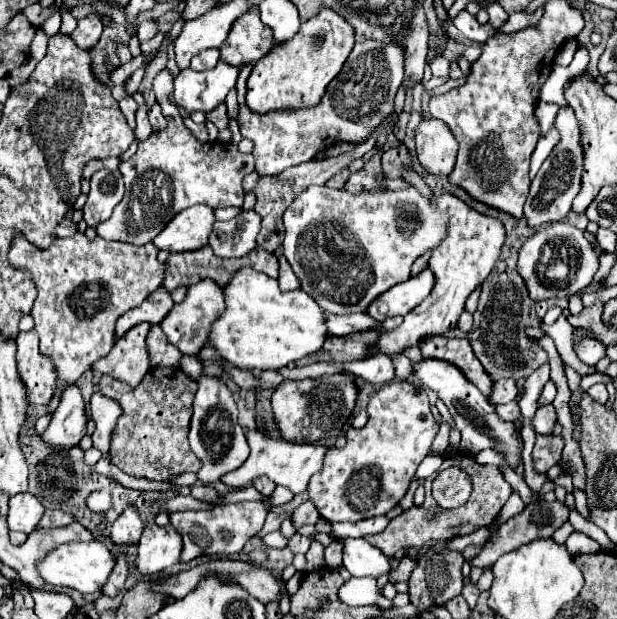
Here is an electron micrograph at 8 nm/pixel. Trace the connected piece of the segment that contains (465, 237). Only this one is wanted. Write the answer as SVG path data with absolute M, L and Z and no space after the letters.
M443 193L441 197L437 197L435 207L439 207L439 211L443 211L449 217L447 235L445 235L443 243L439 243L439 247L435 247L435 251L431 253L431 259L429 259L429 267L435 273L435 287L423 303L419 303L413 311L409 311L405 315L403 323L397 329L393 329L389 333L385 331L381 335L377 347L385 355L401 353L405 347L417 345L417 341L423 337L447 333L447 329L453 327L457 323L459 315L463 313L467 297L491 273L495 261L499 259L501 247L505 243L507 235L505 235L503 223L499 219L491 219L491 217L471 209L457 195Z

